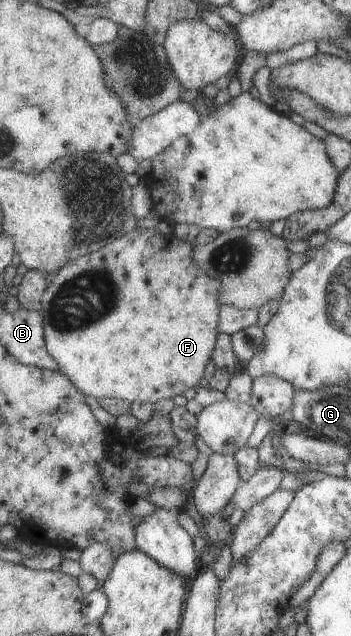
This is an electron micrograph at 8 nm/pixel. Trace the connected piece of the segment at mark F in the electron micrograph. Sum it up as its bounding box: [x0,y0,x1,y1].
[41,228,221,404]

